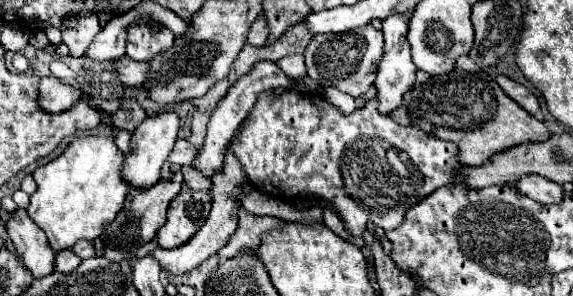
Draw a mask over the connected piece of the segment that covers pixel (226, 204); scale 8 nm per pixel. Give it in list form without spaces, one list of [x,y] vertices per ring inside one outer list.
[[[227,144],[227,152],[225,152],[225,164],[221,170],[217,170],[211,178],[213,182],[213,188],[211,188],[211,202],[213,202],[213,208],[209,212],[209,218],[205,220],[203,228],[189,240],[189,244],[183,244],[181,248],[173,248],[173,250],[163,250],[163,248],[157,248],[153,250],[153,258],[159,260],[161,268],[169,270],[171,274],[183,274],[183,272],[189,272],[191,268],[197,268],[201,262],[205,262],[209,256],[217,254],[225,244],[227,240],[233,236],[235,228],[237,228],[237,212],[241,208],[241,196],[243,194],[243,186],[249,184],[249,176],[245,174],[243,166],[239,164],[239,160],[235,158],[233,150],[231,150],[231,144]]]

